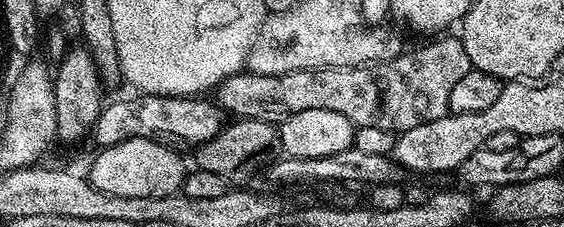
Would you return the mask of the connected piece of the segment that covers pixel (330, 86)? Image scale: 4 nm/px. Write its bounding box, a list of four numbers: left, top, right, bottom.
[215,34,471,134]

